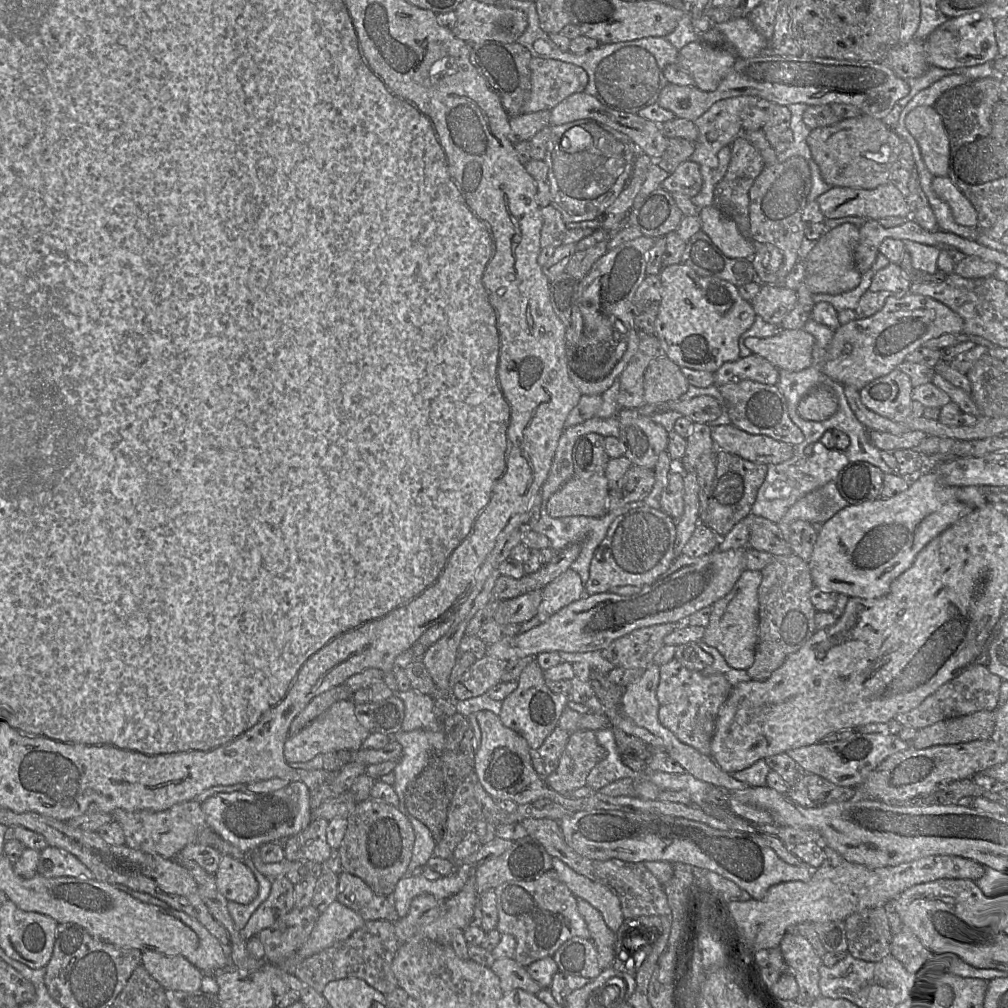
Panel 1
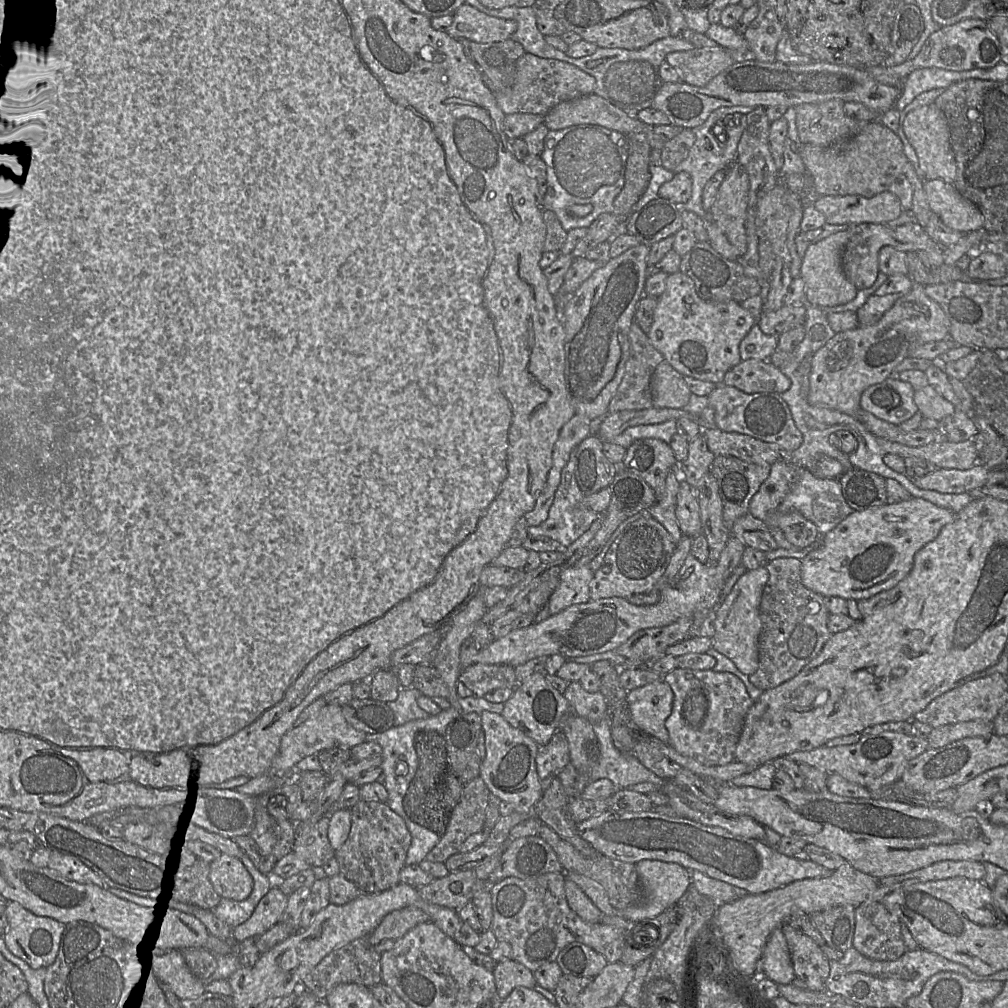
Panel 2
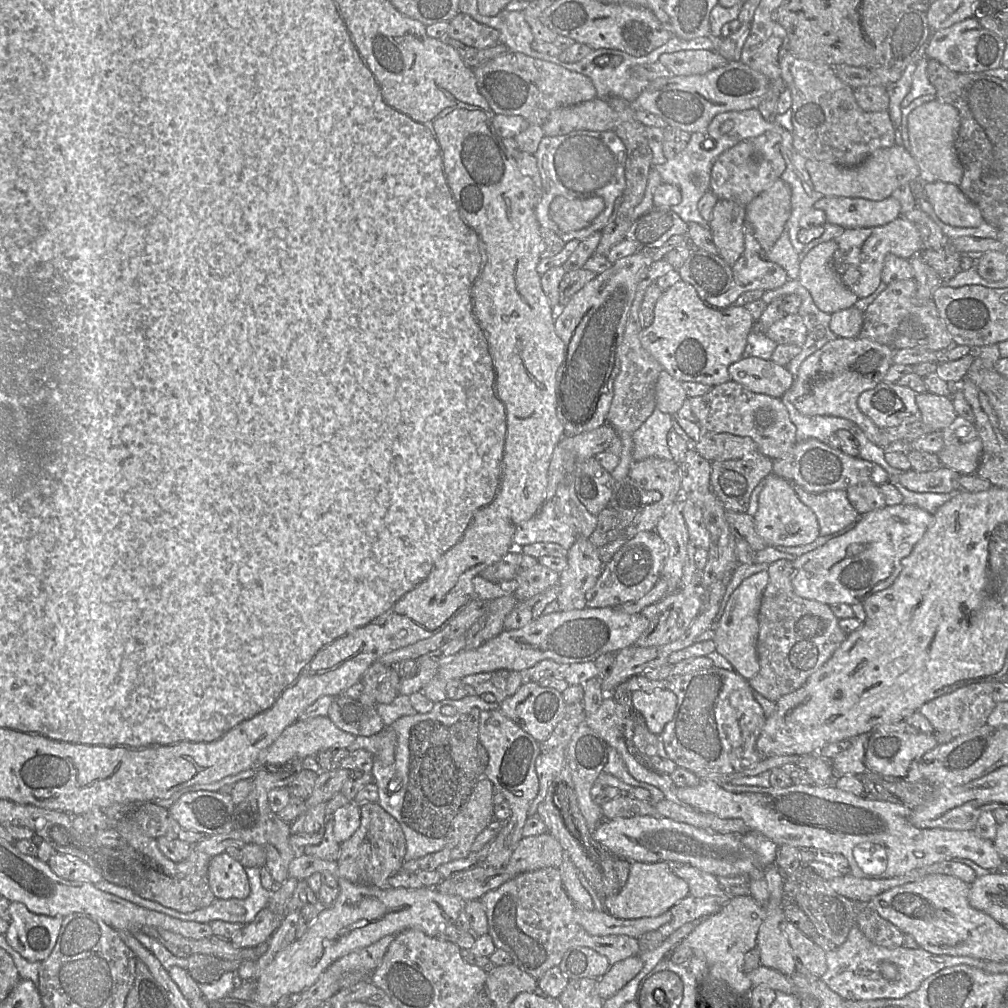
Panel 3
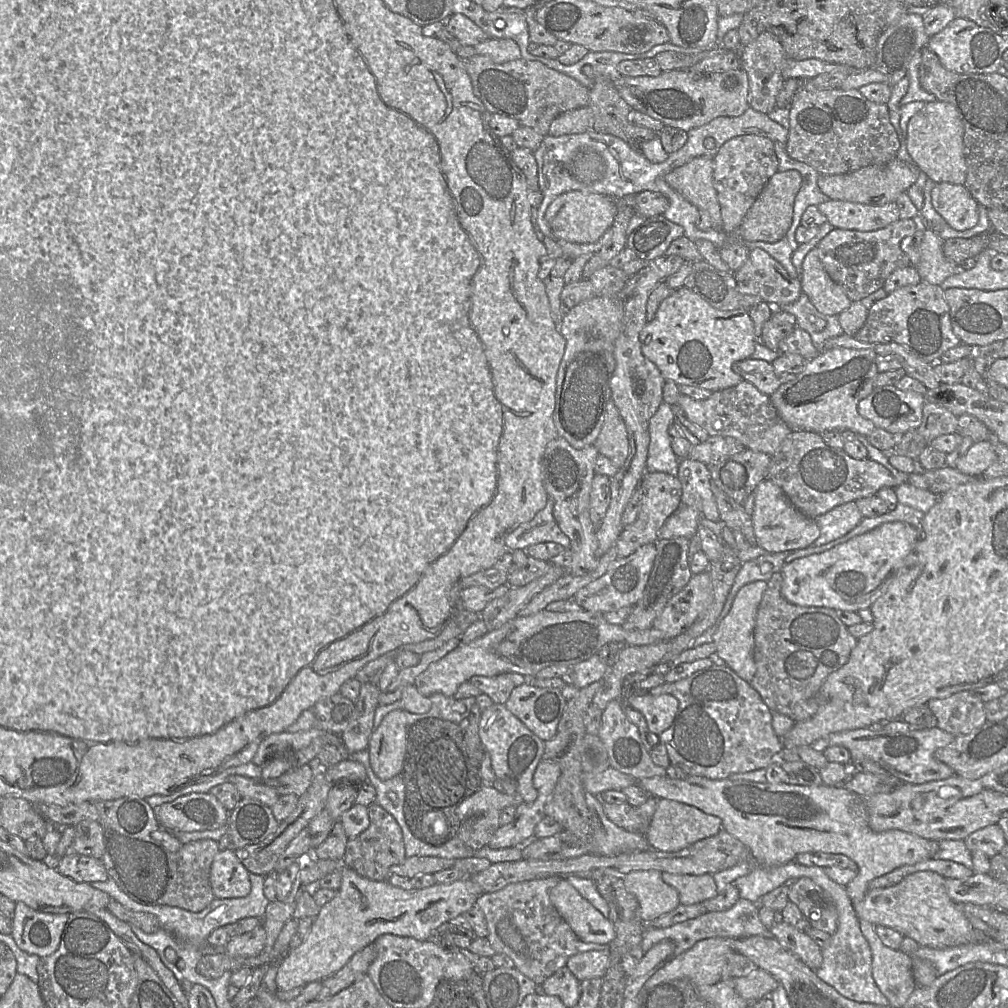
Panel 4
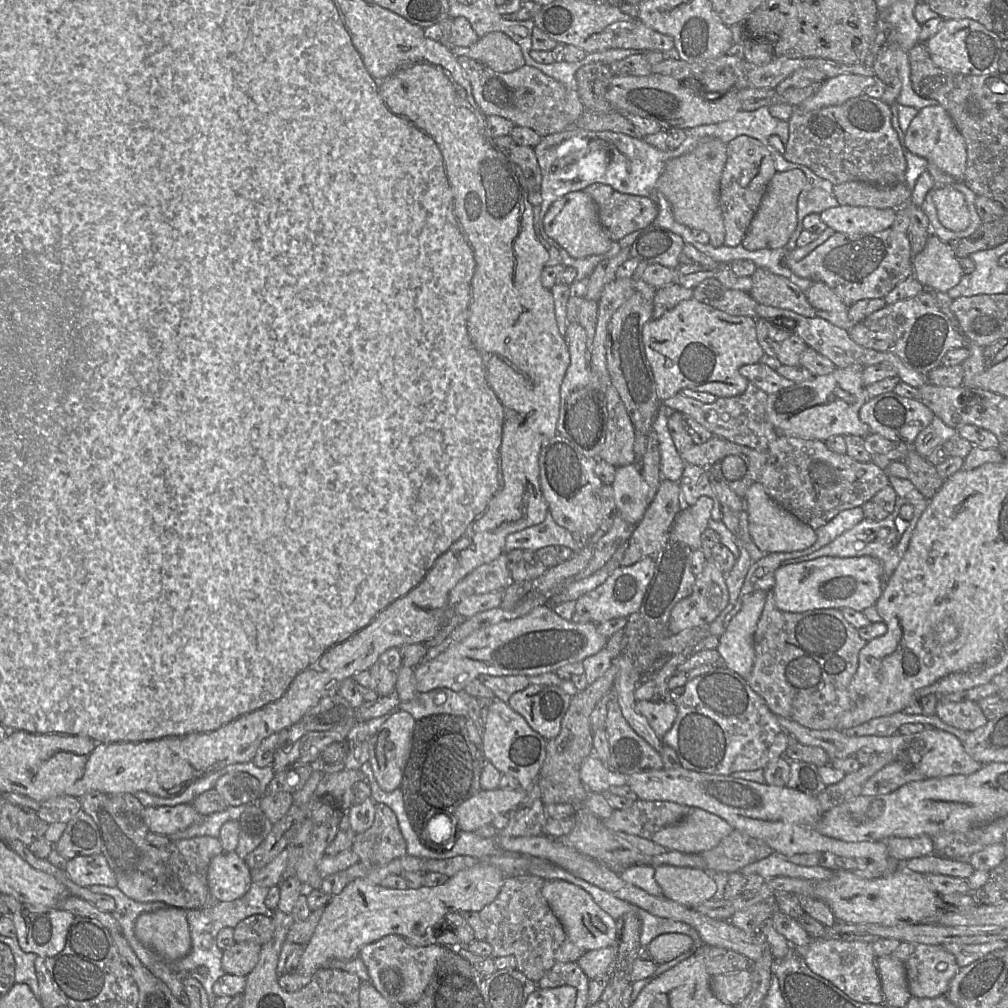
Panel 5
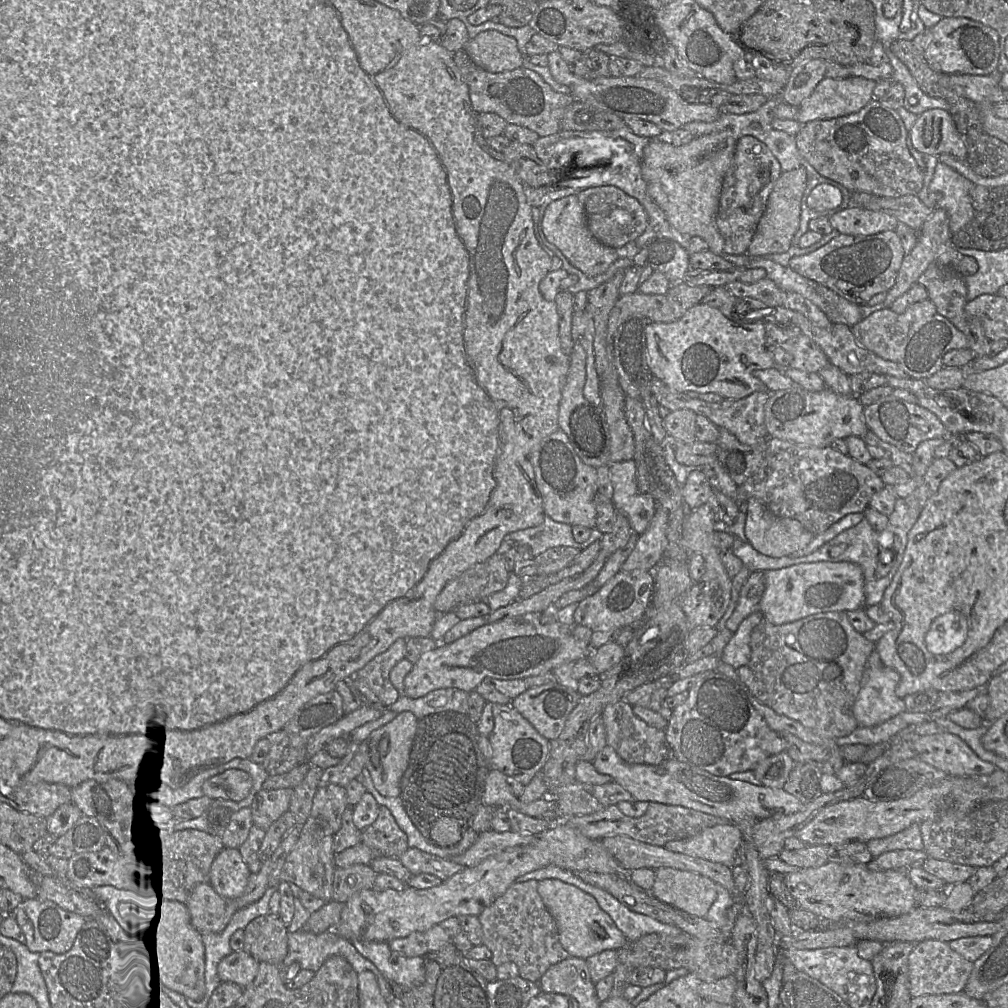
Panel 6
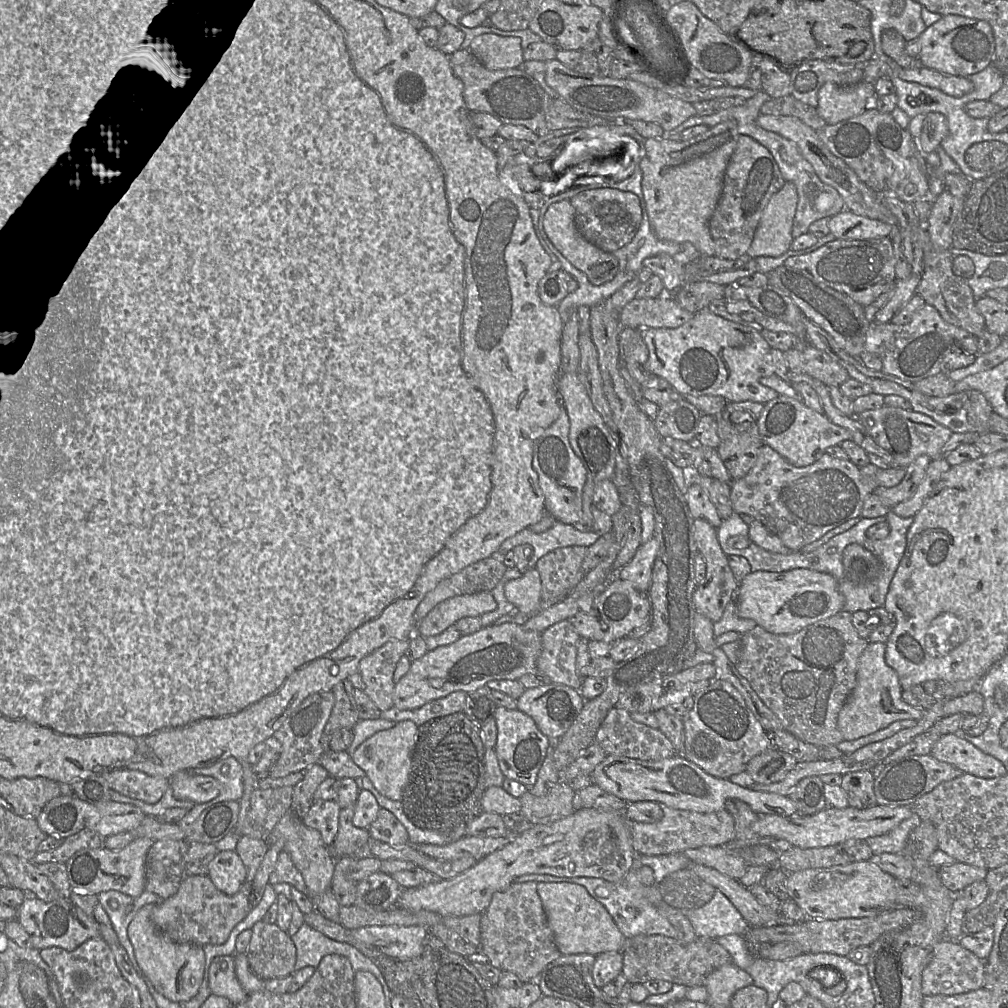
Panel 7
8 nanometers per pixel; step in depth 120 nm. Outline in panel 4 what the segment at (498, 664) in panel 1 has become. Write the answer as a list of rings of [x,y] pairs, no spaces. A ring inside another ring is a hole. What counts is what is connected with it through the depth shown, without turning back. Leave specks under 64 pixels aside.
[[[502,673],[495,676],[472,676],[469,682],[481,693],[488,695],[493,703],[505,704],[511,691],[526,680],[528,678],[519,673]]]

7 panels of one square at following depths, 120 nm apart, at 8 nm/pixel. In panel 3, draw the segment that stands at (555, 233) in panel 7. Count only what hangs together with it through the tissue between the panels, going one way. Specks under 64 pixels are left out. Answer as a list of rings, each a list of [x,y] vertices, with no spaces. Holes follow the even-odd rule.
[[[556,197],[550,204],[550,218],[562,232],[573,232],[588,227],[604,210],[603,198],[573,199]]]

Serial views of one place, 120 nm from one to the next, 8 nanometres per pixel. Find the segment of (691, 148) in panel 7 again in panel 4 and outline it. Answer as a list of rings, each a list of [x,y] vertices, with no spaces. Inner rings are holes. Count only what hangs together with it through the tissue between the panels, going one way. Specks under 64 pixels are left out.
[[[697,157],[665,176],[666,183],[699,211],[706,211],[712,227],[723,230],[723,220],[713,186],[713,159]]]

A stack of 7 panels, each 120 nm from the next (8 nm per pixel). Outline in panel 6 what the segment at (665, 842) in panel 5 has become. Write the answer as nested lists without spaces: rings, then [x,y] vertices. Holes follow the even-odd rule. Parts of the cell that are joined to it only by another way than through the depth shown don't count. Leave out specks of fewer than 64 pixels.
[[[734,823],[708,827],[696,835],[665,844],[669,851],[698,857],[732,868],[739,862],[742,834]]]

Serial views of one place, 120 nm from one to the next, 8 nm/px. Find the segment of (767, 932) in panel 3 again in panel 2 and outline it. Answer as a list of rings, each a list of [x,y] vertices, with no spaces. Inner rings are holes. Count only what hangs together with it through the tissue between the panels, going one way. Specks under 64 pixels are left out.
[[[782,926],[777,927],[767,939],[762,953],[763,971],[778,985],[792,983],[795,972]]]

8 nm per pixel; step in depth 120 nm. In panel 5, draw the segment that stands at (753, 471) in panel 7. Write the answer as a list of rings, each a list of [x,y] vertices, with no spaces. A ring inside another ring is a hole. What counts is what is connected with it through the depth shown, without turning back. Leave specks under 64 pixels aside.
[[[778,436],[767,449],[767,461],[758,482],[763,485],[771,499],[816,530],[841,511],[861,507],[871,501],[877,492],[889,485],[889,478],[887,473],[872,461],[859,462],[846,453],[832,452],[823,441]]]

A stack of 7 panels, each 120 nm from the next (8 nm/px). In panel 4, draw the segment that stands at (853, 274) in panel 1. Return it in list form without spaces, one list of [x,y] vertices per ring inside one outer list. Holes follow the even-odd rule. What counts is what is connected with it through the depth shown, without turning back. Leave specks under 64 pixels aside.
[[[818,247],[810,250],[805,256],[799,279],[802,292],[820,313],[838,316],[850,307],[852,301],[824,269],[818,255]]]

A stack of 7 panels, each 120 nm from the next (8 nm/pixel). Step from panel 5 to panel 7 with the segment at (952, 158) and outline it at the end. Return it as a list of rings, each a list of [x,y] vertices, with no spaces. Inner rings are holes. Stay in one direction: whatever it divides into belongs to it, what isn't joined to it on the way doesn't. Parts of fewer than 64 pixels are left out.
[[[940,113],[918,115],[910,120],[908,132],[922,154],[936,151],[948,134],[947,119]]]

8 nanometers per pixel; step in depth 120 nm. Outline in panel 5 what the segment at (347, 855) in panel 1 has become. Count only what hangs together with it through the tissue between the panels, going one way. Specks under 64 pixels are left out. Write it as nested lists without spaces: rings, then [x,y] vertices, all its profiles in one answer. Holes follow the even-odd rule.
[[[377,803],[373,824],[368,830],[356,834],[351,849],[368,869],[380,868],[406,856],[406,840],[395,813],[387,805]]]

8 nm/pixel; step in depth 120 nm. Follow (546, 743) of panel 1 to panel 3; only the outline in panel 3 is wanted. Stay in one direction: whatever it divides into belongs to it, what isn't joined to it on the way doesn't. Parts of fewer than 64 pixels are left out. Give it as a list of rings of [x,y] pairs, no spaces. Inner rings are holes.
[[[555,748],[537,756],[535,770],[539,780],[538,793],[530,804],[528,817],[536,815],[538,805],[546,796],[549,784],[558,774],[566,761],[566,749]]]

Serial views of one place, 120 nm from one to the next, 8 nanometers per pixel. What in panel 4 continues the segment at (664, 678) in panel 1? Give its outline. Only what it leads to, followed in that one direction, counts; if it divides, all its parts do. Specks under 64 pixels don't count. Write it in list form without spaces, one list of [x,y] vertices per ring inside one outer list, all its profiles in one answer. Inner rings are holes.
[[[713,664],[672,683],[672,695],[679,701],[678,711],[672,725],[659,738],[671,764],[680,767],[687,775],[713,780],[727,779],[735,773],[766,769],[781,755],[784,745],[773,729],[771,710],[751,684],[727,665]]]

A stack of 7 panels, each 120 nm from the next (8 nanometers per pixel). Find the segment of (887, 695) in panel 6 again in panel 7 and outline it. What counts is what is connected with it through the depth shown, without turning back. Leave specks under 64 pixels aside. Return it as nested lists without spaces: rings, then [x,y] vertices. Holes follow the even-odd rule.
[[[869,643],[858,660],[857,683],[840,710],[837,726],[844,740],[855,740],[886,728],[899,720],[919,721],[923,710],[902,700],[902,688],[895,670],[885,662],[885,643]]]

